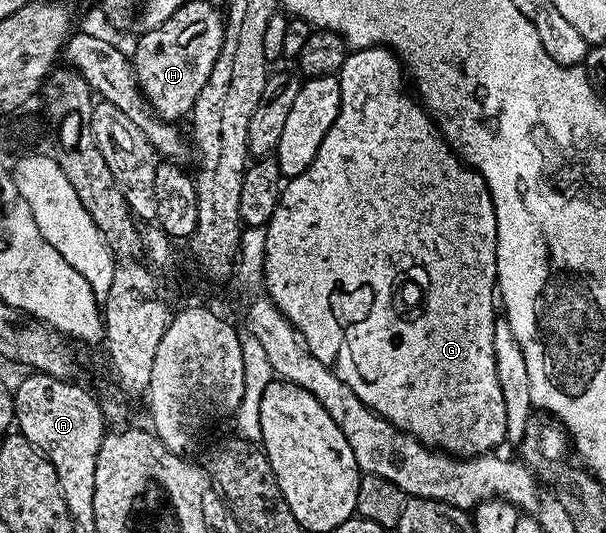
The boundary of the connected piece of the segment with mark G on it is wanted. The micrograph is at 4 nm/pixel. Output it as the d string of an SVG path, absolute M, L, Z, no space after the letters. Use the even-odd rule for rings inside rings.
M364 47L351 50L347 54L344 65L337 75L315 75L303 82L300 93L296 93L296 102L293 103L292 109L288 113L288 118L280 137L280 145L276 152L276 158L283 176L298 176L291 183L289 180L283 186L280 201L272 213L270 222L265 226L266 273L264 276L264 291L268 298L280 309L280 313L284 313L284 317L288 317L288 321L292 321L292 325L305 337L311 353L320 361L324 361L324 365L328 365L330 370L336 373L336 377L340 377L340 381L344 381L344 385L348 385L348 389L352 389L352 393L356 393L356 397L360 397L360 401L364 401L364 405L371 407L378 415L384 416L398 430L407 431L410 435L414 435L421 443L426 444L431 449L441 449L447 455L457 455L459 457L485 455L507 442L505 435L504 396L500 391L500 382L496 373L496 357L493 356L493 327L496 318L494 307L496 311L496 284L498 281L498 270L496 269L496 209L492 205L490 190L482 174L475 171L474 168L466 166L459 159L458 154L451 149L450 144L442 136L437 123L430 118L430 112L422 106L421 102L411 92L411 96L406 92L405 82L407 83L407 80L404 78L404 68L398 56L389 47ZM338 115L342 119L350 119L354 115L354 123L339 123L337 120Z

